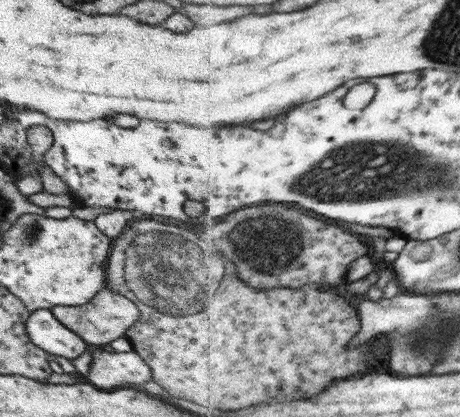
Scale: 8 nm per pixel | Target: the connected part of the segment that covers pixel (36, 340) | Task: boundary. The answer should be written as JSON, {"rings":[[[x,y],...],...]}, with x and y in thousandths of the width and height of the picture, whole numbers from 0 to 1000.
{"rings":[[[111,741],[72,743],[59,763],[57,791],[65,815],[109,854],[139,854],[157,866],[196,827],[163,796],[148,791]]]}

